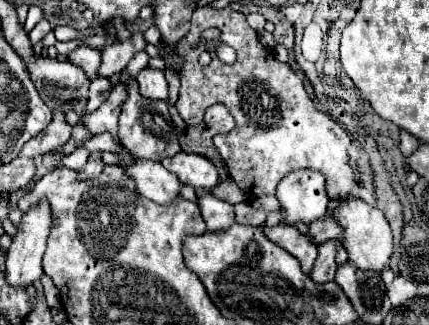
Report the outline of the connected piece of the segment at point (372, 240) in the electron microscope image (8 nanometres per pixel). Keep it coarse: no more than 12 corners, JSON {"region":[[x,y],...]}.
{"region":[[355,197],[333,215],[349,261],[381,273],[393,255],[385,215]]}

